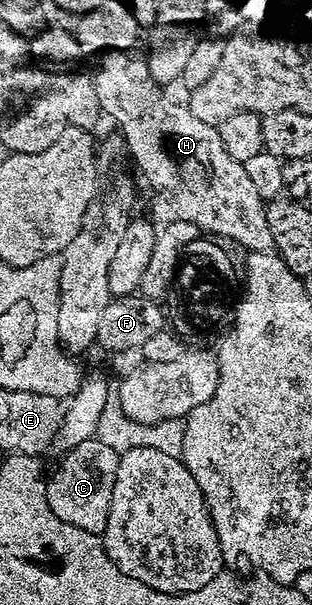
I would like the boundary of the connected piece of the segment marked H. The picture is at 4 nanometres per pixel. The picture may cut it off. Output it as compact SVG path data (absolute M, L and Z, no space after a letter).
M107 52L100 57L97 69L91 72L95 94L99 98L99 106L106 117L117 123L116 131L125 139L125 146L131 160L137 163L145 180L165 199L172 215L179 220L195 222L195 226L205 234L214 237L226 236L245 247L246 253L271 252L273 239L267 227L265 217L266 201L259 198L255 185L247 178L244 164L235 162L227 150L223 150L223 142L219 142L219 134L214 125L195 118L184 103L176 104L168 96L166 89L151 78L151 72L144 59L136 60L129 52Z

